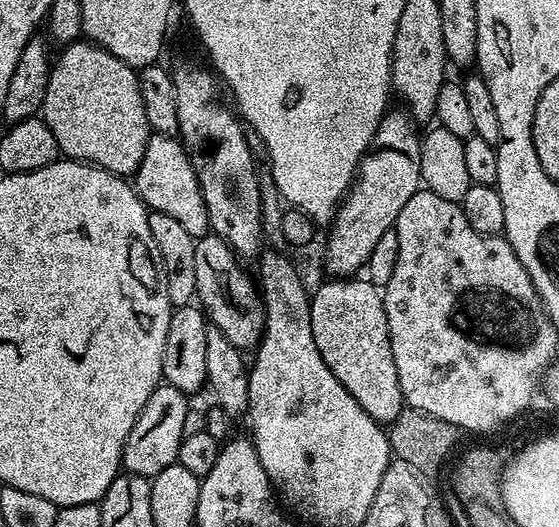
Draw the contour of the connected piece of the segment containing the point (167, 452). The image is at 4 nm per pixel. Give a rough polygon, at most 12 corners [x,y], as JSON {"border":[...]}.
{"border":[[160,385],[125,441],[124,472],[177,462],[188,396]]}

